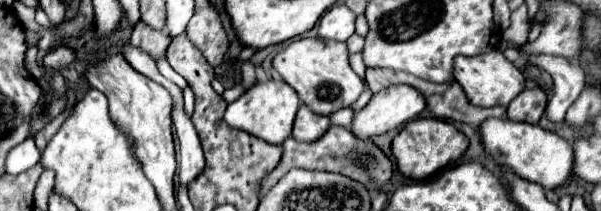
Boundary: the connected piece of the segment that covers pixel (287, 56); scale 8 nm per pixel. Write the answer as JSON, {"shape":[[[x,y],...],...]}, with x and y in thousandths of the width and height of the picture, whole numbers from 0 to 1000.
{"shape":[[[536,180],[489,190],[456,265],[453,322],[473,370],[479,408],[493,427],[502,493],[536,550],[549,550],[566,512],[579,512],[606,427],[606,389],[586,341],[579,303],[579,227],[572,199]]]}

